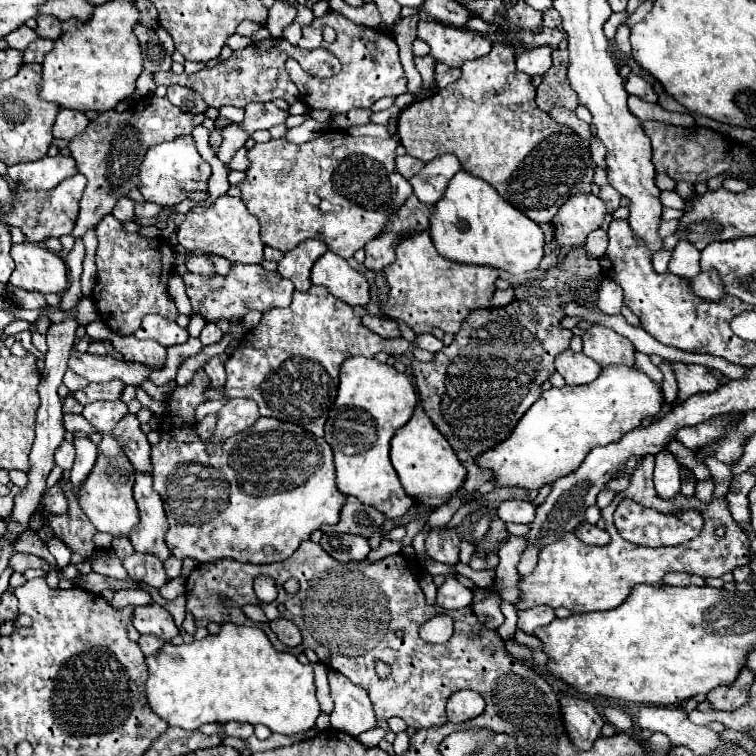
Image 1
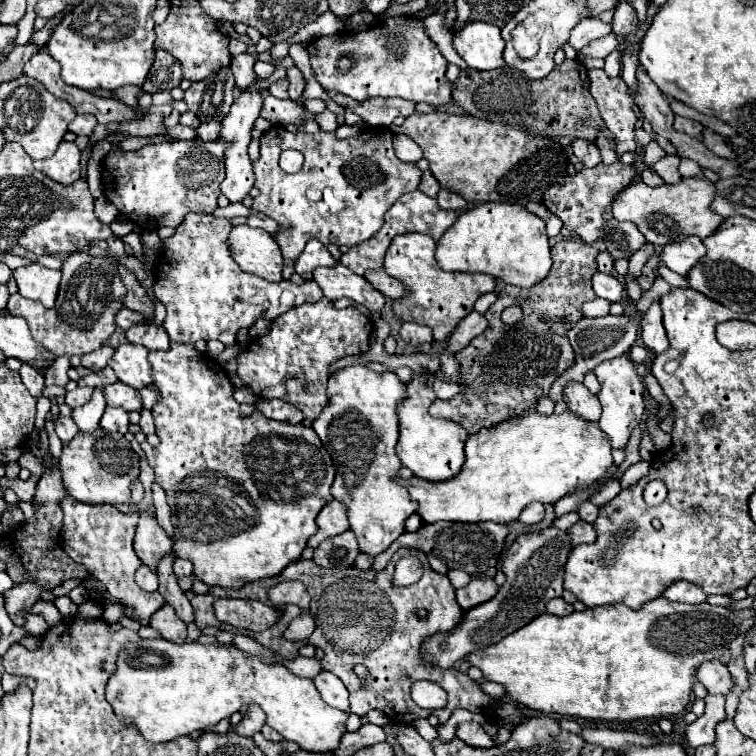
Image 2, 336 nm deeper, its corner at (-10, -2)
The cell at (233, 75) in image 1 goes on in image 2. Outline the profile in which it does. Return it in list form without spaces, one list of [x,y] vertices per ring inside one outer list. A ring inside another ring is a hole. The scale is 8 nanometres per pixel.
[[[122,86],[122,88],[116,90],[116,96],[120,98],[120,102],[136,108],[136,106],[138,106],[138,96],[140,96],[142,92],[144,92],[144,90],[138,88],[138,86]]]

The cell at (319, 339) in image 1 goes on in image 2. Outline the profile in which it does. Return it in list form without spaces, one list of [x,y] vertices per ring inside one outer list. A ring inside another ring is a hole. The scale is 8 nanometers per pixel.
[[[322,298],[314,304],[300,304],[278,316],[278,320],[272,322],[270,332],[254,338],[246,350],[238,358],[238,376],[244,382],[244,386],[252,388],[252,392],[258,398],[272,400],[280,398],[290,404],[294,404],[302,414],[304,414],[304,426],[312,426],[316,416],[322,412],[322,408],[328,404],[328,376],[330,376],[330,364],[352,354],[364,354],[368,352],[370,344],[370,334],[372,334],[372,322],[358,310],[358,308],[344,308],[338,310],[328,298]]]

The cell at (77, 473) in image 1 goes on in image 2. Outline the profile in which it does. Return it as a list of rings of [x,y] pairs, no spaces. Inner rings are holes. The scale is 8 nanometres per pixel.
[[[96,388],[88,404],[72,410],[72,420],[78,424],[82,434],[94,434],[100,426],[100,418],[102,418],[104,408],[106,408],[106,402],[102,396],[102,388]]]

